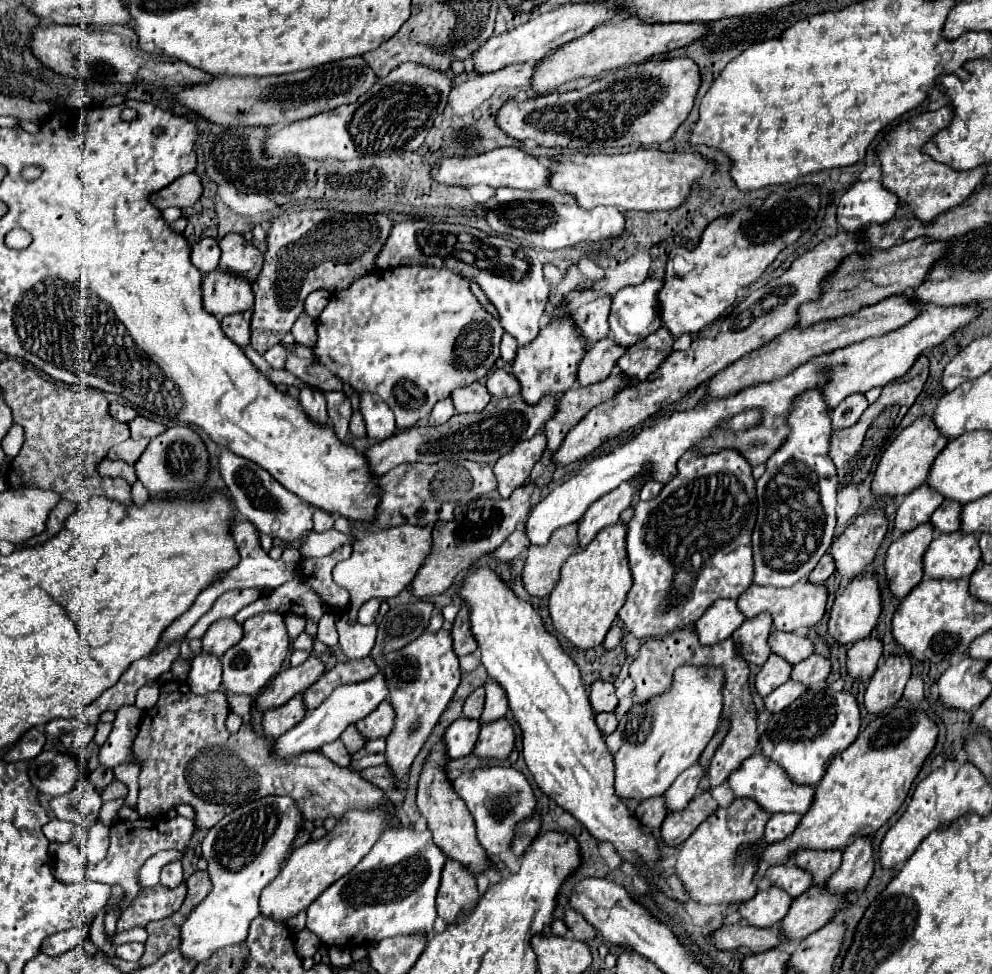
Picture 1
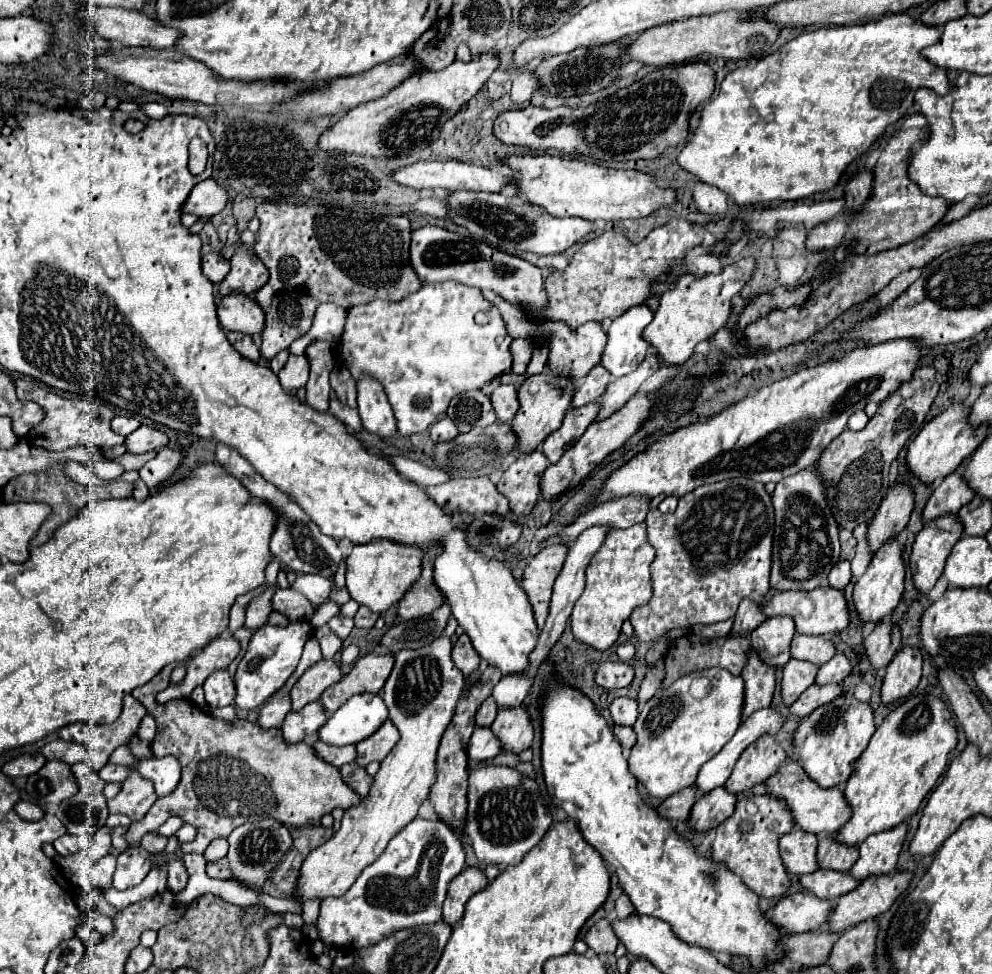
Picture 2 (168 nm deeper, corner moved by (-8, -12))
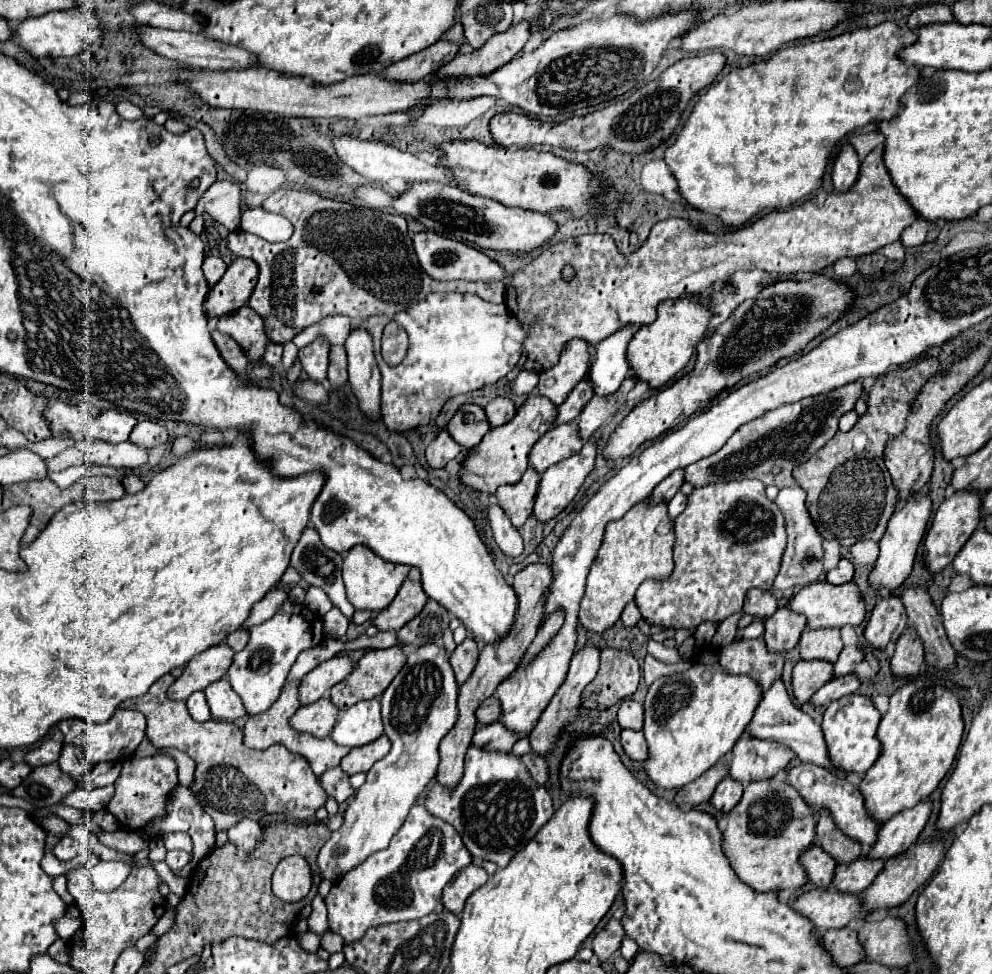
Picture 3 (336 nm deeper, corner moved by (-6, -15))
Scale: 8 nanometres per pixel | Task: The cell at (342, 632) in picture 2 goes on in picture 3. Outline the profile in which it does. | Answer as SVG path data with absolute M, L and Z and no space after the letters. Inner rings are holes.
M331 609L323 617L323 633L325 633L325 637L341 639L345 635L348 626L349 619L339 609Z

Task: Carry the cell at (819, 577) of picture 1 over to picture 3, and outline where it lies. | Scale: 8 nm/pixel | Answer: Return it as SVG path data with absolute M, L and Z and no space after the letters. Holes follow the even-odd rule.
M841 559L837 567L827 571L827 581L833 585L843 585L853 579L853 563L849 559Z

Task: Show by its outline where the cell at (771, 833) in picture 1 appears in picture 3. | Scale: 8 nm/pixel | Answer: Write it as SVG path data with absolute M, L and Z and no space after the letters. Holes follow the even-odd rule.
M813 845L809 851L805 851L801 863L807 869L809 881L813 881L817 887L825 889L831 885L837 861L831 855L827 855L819 845Z

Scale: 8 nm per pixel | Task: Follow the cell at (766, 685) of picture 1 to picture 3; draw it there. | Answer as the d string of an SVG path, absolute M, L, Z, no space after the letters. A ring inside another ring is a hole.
M823 659L799 661L793 669L793 693L799 703L807 703L813 693L833 679L833 665L825 663Z

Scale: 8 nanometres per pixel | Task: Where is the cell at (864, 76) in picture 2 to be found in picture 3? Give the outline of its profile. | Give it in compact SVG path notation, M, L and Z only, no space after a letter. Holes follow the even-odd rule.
M887 21L887 23L881 23L877 27L861 27L861 29L855 29L855 31L831 37L831 39L823 39L823 41L789 45L789 47L783 47L783 49L775 51L773 55L757 61L757 63L751 63L747 67L737 67L731 73L727 73L721 81L711 85L709 91L705 91L697 99L687 123L677 133L675 143L669 145L665 149L665 155L663 155L665 163L669 165L671 173L677 179L677 189L679 189L681 197L685 199L685 203L689 207L697 209L697 211L703 211L703 213L719 217L725 227L741 227L743 223L747 223L753 215L761 213L763 209L787 209L793 203L797 203L799 199L803 199L809 193L813 193L821 185L821 179L823 179L823 173L825 173L825 167L827 167L827 161L829 161L829 155L831 155L833 147L849 131L853 131L857 127L863 127L863 125L869 125L869 123L875 123L875 119L879 119L879 121L893 119L901 111L899 99L909 87L913 87L917 83L919 69L911 67L911 65L905 65L901 59L897 59L897 49L901 49L905 45L911 45L915 39L917 39L917 35L913 31L901 31L897 27L897 23Z

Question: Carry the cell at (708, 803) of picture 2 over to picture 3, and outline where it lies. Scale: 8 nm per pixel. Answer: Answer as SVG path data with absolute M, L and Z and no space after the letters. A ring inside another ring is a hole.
M725 777L725 779L717 785L717 789L715 789L713 797L711 797L711 803L713 803L713 807L719 809L721 813L729 813L729 811L739 803L741 795L743 795L743 785L737 783L735 779Z

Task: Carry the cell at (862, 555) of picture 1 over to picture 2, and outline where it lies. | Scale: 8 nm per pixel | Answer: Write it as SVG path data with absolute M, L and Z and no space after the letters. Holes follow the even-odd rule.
M893 486L869 524L867 544L871 552L877 552L885 542L901 534L901 530L909 522L911 510L913 510L913 492L905 486ZM905 514L907 514L907 520L905 520Z

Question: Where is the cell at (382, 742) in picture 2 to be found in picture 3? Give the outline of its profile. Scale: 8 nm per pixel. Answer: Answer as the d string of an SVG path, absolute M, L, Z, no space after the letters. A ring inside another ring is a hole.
M383 735L377 741L363 745L363 747L355 747L349 751L349 755L343 757L341 761L341 769L345 769L347 775L355 775L355 773L367 773L371 769L371 765L379 759L383 759L391 749L389 739Z

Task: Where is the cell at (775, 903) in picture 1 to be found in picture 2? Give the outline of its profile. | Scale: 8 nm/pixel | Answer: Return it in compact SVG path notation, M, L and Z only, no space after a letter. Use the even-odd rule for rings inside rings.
M797 892L793 896L781 898L771 910L771 924L775 924L785 934L817 930L827 922L833 904L811 894Z

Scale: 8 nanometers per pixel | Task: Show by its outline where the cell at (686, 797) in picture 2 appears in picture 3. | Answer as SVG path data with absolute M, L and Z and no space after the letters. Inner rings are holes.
M717 763L713 769L705 771L701 777L697 777L695 781L681 787L677 797L675 797L675 803L679 807L697 807L697 805L709 801L717 783L721 779L725 779L727 775L729 775L729 765L727 763Z

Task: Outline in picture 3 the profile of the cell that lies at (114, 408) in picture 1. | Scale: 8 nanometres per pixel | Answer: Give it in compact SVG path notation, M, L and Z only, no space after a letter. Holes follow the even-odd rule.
M109 409L109 411L101 411L93 419L89 433L93 439L101 439L101 441L109 441L109 443L121 443L121 441L129 439L129 433L133 431L135 425L137 425L137 419L133 415Z

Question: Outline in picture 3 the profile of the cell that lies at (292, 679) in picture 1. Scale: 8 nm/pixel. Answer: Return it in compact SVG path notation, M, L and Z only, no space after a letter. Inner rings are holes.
M345 653L335 655L333 659L315 667L301 681L301 687L299 687L301 705L309 705L309 703L315 703L321 697L325 697L331 691L331 687L341 683L351 671L353 671L353 663L351 663L349 655L345 655Z

